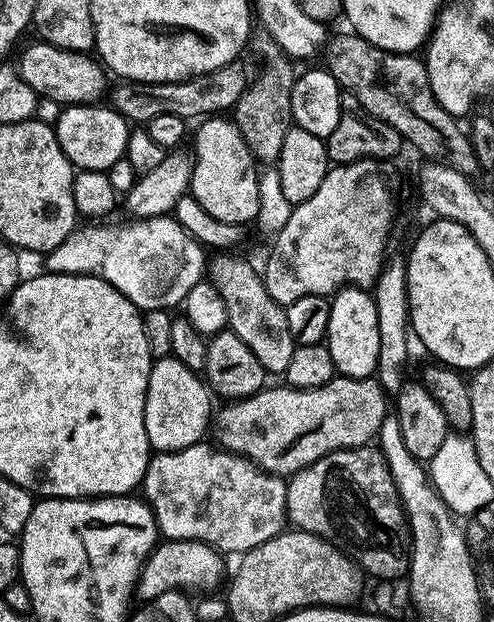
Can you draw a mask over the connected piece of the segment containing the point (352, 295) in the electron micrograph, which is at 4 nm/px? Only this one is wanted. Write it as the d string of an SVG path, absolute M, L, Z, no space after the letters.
M345 286L330 296L329 329L325 340L329 357L336 372L354 379L370 379L378 369L378 332L377 305L370 290L362 287Z

